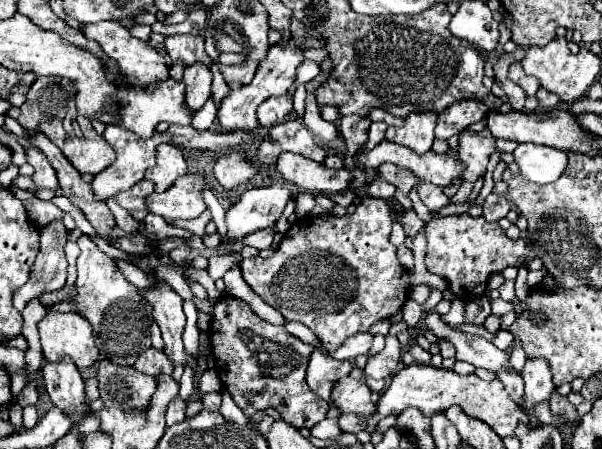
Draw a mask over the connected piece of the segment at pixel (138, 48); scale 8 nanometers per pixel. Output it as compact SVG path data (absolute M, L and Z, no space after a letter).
M96 22L96 24L86 24L84 26L84 34L88 40L96 40L102 48L102 52L116 60L120 71L127 77L128 81L133 84L142 84L146 86L155 80L166 80L168 78L168 64L166 60L160 56L160 52L156 48L152 48L148 42L142 42L134 36L130 36L130 32L120 26L118 22Z

